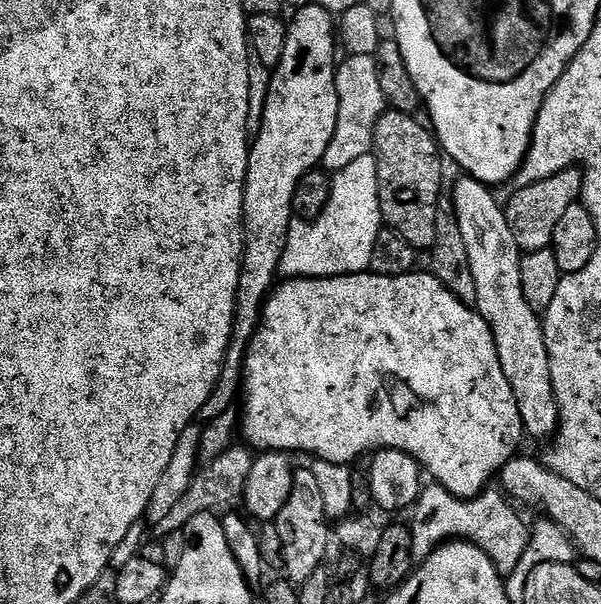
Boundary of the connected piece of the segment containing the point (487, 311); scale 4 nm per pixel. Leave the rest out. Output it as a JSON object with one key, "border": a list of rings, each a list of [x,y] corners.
{"border":[[[465,174],[459,175],[454,184],[452,199],[456,223],[460,226],[460,234],[464,237],[464,246],[468,246],[468,262],[472,266],[472,278],[476,278],[476,310],[488,322],[496,342],[496,354],[500,358],[500,366],[504,370],[504,378],[508,378],[508,386],[512,386],[512,394],[516,398],[516,406],[520,410],[522,427],[525,435],[534,440],[549,441],[558,430],[558,403],[552,390],[552,370],[548,362],[548,346],[544,338],[544,330],[539,313],[528,306],[524,298],[524,286],[520,282],[522,269],[522,249],[516,246],[516,238],[512,238],[512,230],[508,226],[506,209],[494,198],[487,185]]]}

